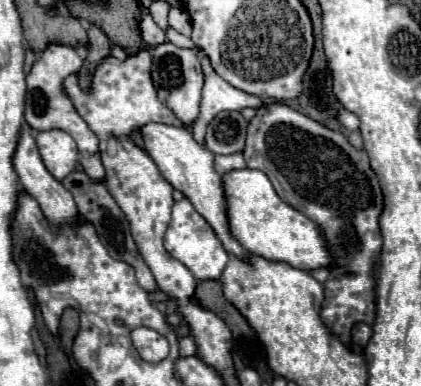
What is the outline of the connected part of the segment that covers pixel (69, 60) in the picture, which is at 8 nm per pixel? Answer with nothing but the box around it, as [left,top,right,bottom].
[24,44,104,180]

